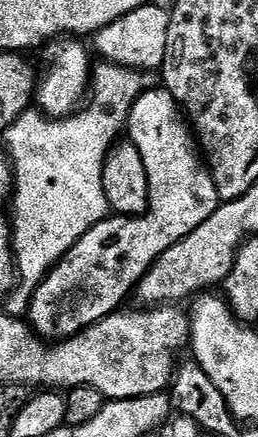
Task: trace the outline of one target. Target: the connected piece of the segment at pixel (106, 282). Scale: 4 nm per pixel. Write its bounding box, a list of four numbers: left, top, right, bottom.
[27,86,219,339]

